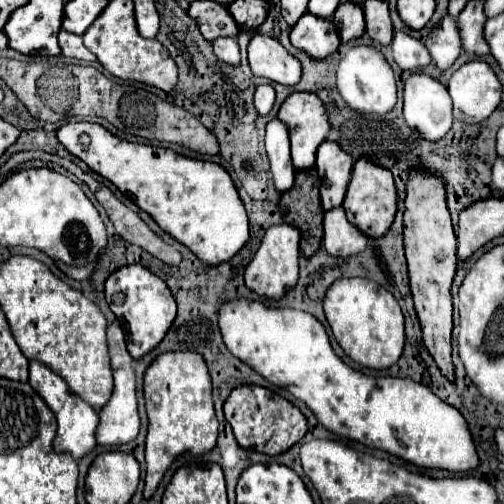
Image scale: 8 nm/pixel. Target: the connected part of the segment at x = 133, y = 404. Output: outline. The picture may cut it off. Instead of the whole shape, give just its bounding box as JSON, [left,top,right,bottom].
[99,323,141,445]

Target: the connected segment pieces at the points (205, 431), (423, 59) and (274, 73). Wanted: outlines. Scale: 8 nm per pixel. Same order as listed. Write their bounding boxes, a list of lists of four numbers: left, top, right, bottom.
[[145,353,217,499],[391,31,431,73],[249,35,301,87]]

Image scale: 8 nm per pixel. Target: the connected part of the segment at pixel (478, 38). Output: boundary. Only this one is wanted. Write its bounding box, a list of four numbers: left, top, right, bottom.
[457,1,489,57]

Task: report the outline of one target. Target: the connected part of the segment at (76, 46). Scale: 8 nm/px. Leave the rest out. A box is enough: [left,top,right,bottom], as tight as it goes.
[59,31,97,61]

